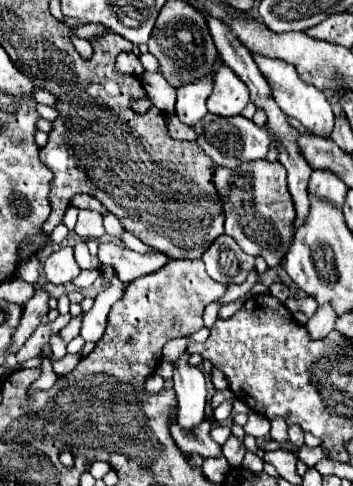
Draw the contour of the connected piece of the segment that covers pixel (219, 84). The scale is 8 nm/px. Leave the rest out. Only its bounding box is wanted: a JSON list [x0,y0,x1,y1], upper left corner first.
[207,64,249,116]

